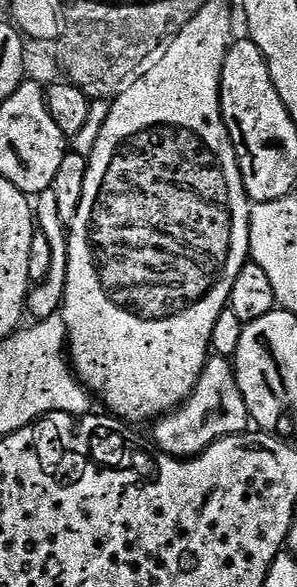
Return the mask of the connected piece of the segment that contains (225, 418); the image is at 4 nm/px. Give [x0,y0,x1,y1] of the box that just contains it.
[158,355,252,459]

